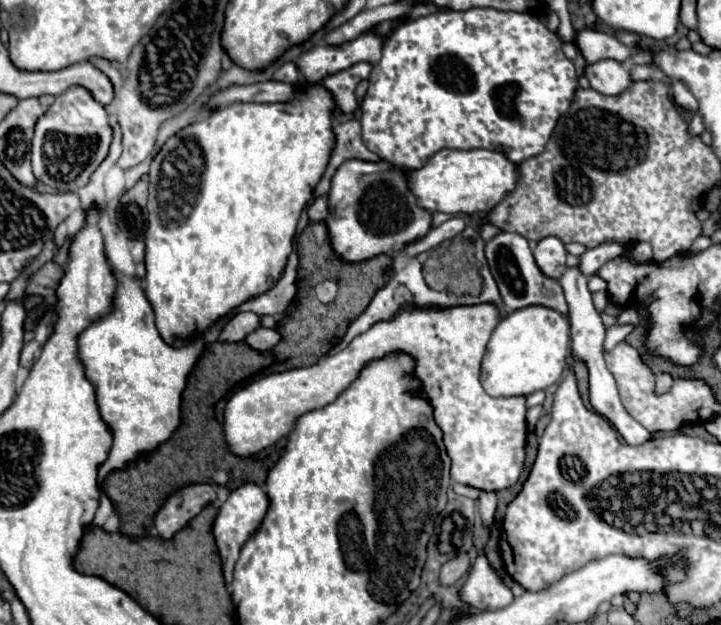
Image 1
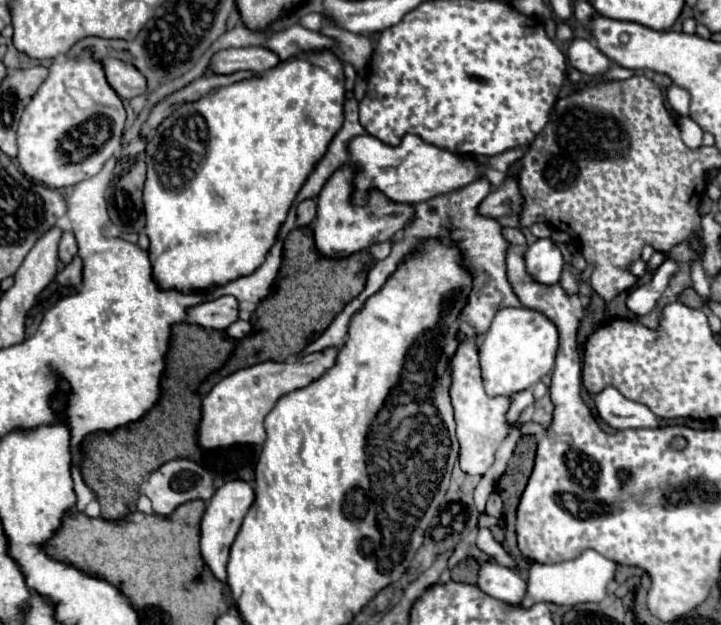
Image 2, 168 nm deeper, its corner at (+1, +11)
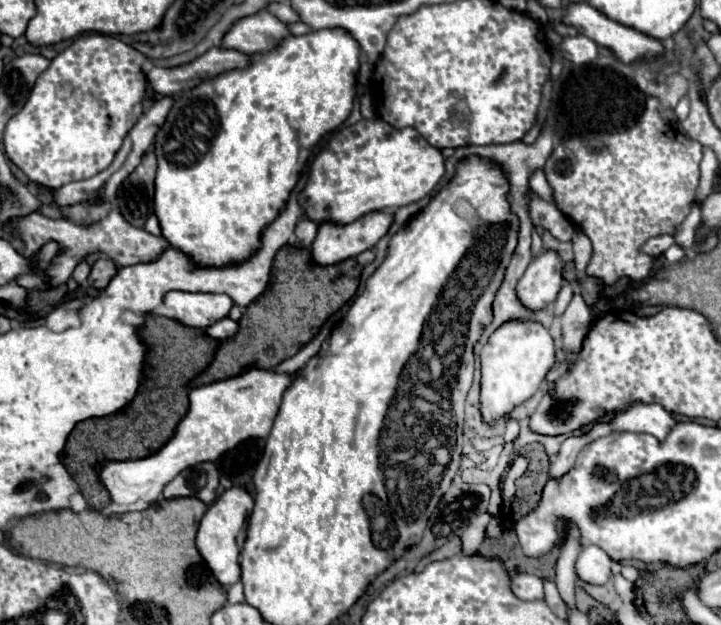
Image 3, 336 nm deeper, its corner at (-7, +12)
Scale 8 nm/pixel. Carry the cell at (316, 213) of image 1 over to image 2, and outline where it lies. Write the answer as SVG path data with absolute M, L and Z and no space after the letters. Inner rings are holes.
M306 199L298 205L296 211L296 219L298 219L298 227L310 227L312 221L316 217L316 203L312 199Z

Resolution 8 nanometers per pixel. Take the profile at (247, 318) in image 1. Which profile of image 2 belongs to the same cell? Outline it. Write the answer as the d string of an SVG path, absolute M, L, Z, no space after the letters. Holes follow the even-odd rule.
M222 295L214 301L188 307L186 313L200 327L224 331L230 323L238 321L238 301L230 295Z

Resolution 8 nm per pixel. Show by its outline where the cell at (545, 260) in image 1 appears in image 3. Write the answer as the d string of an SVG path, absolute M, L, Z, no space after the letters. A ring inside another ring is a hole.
M544 250L536 256L516 286L520 302L532 310L550 306L564 284L562 268L564 262L554 250Z

